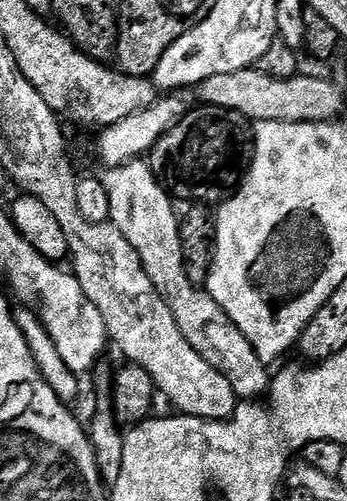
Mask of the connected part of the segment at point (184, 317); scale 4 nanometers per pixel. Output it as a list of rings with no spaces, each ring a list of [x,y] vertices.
[[[137,158],[109,167],[105,172],[108,173],[103,173],[102,179],[110,197],[110,222],[120,231],[122,238],[134,246],[146,274],[150,274],[150,282],[154,282],[154,290],[158,290],[166,306],[170,306],[170,314],[174,314],[182,338],[186,338],[186,342],[190,342],[190,346],[194,346],[210,366],[226,377],[238,398],[263,397],[270,387],[269,369],[260,361],[254,346],[246,334],[238,330],[226,310],[222,310],[222,306],[218,306],[201,285],[190,282],[182,258],[181,217],[178,212],[176,216],[177,205],[168,189],[156,181],[151,163]]]

